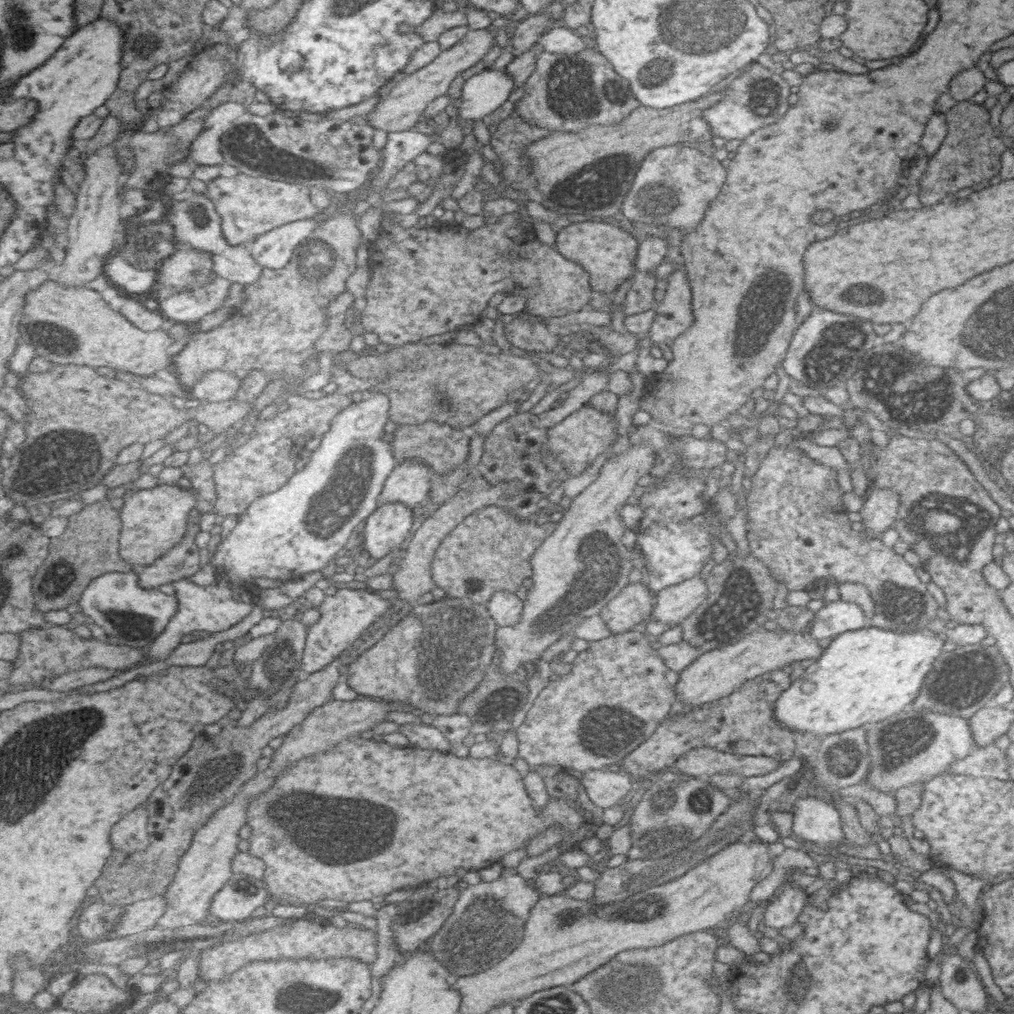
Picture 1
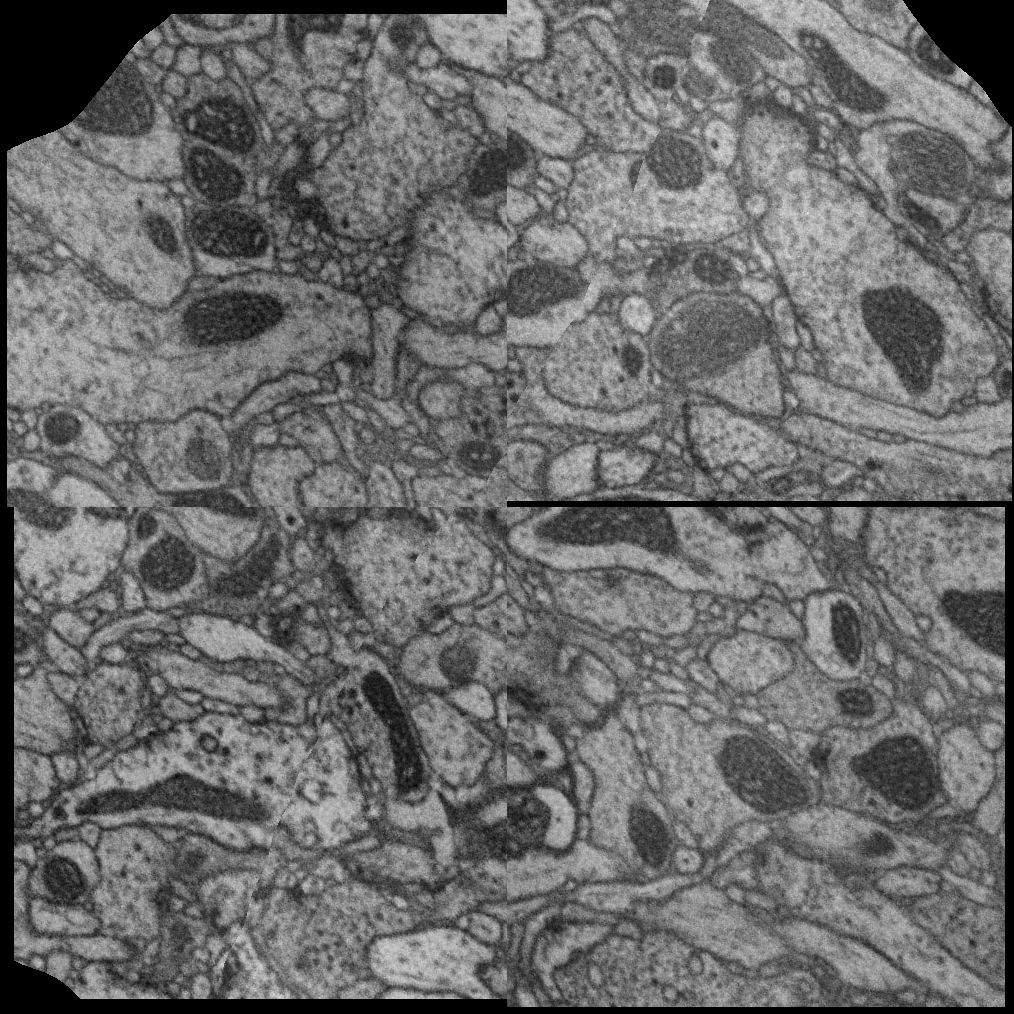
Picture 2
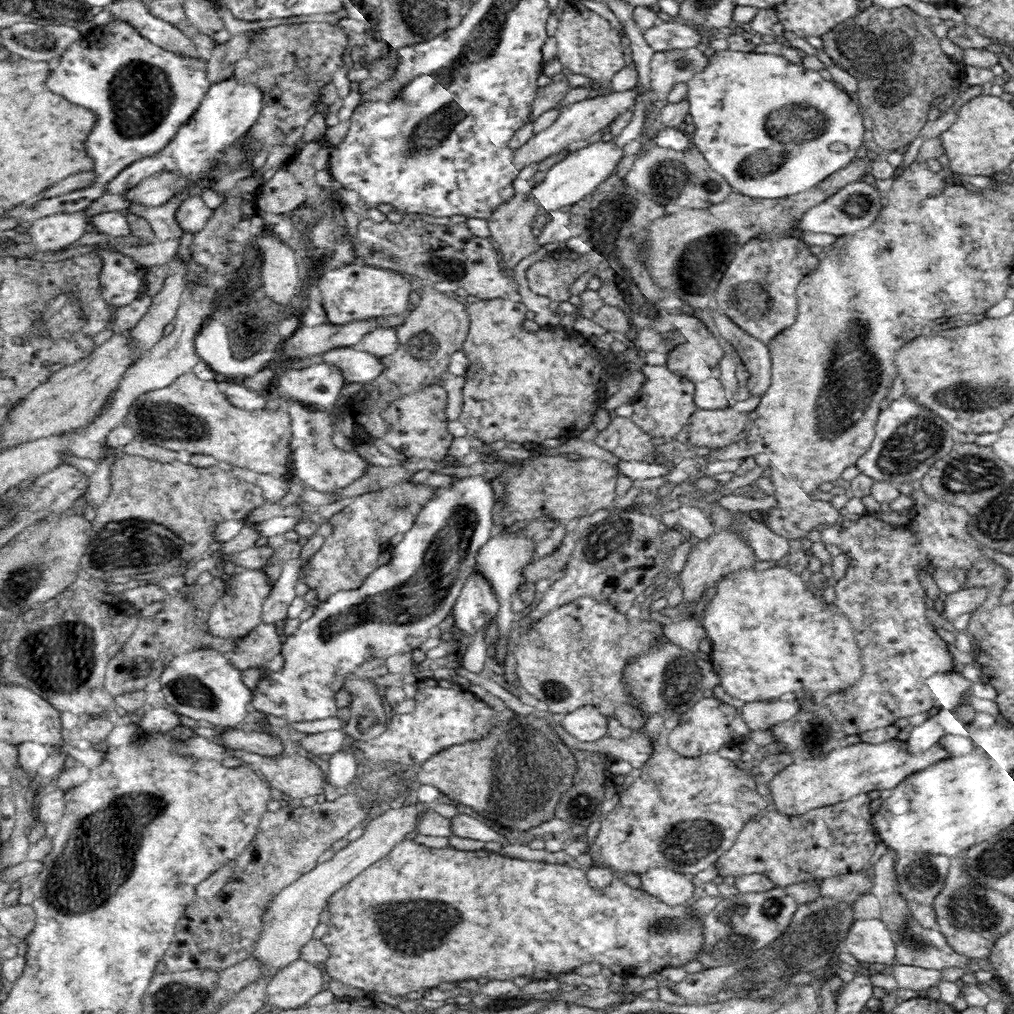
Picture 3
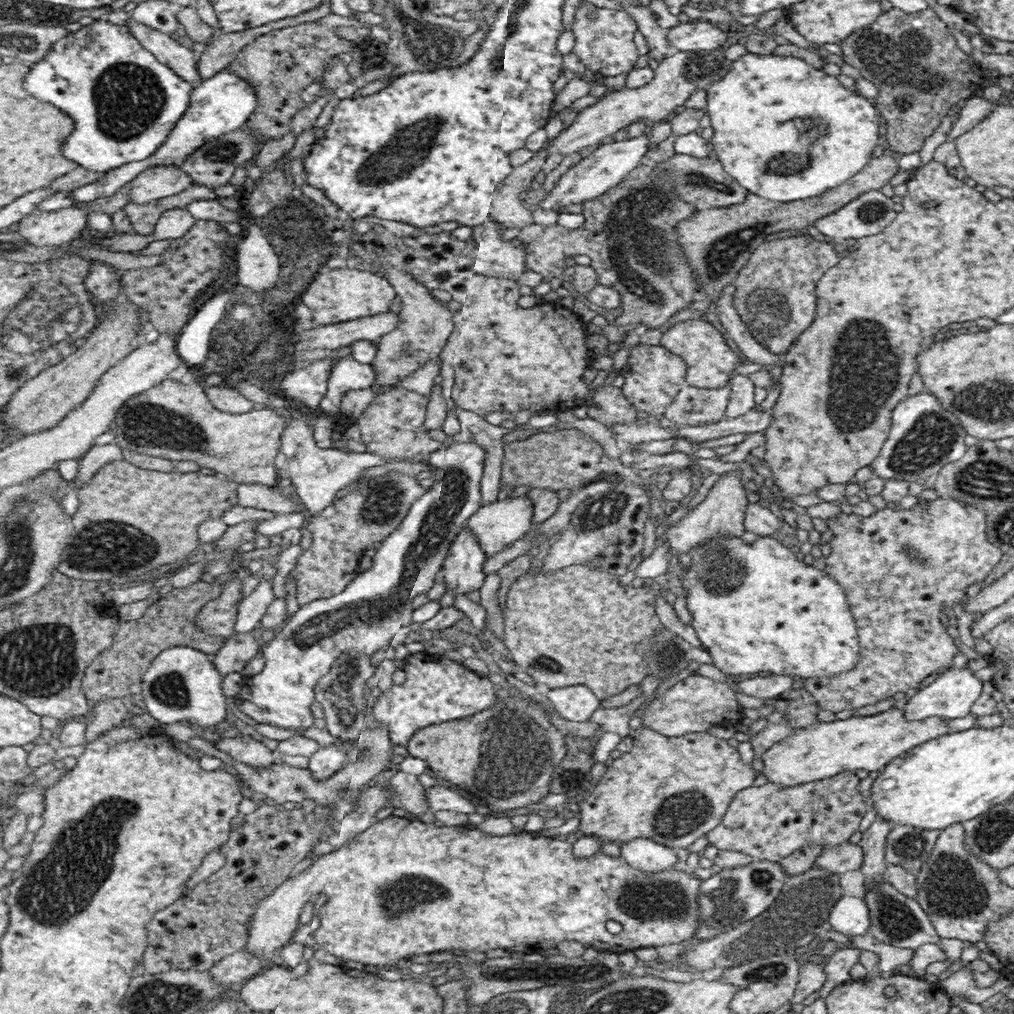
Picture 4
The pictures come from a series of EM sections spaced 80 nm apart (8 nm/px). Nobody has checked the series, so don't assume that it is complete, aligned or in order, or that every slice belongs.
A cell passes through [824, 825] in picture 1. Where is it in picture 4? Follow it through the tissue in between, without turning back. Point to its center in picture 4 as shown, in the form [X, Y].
[850, 917]

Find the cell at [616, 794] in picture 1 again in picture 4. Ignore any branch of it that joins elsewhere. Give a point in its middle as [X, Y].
[643, 854]

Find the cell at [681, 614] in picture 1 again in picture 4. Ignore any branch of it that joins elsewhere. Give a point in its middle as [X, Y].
[765, 687]

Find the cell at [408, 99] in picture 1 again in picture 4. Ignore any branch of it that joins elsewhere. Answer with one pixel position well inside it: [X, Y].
[675, 78]

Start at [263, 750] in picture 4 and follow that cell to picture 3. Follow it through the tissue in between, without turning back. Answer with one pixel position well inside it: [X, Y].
[259, 742]

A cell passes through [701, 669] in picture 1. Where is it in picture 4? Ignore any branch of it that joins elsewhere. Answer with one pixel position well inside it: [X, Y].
[828, 748]

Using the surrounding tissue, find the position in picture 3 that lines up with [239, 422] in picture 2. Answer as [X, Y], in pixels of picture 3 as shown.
[752, 345]

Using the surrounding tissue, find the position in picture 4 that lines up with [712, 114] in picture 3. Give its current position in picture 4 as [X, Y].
[726, 116]

